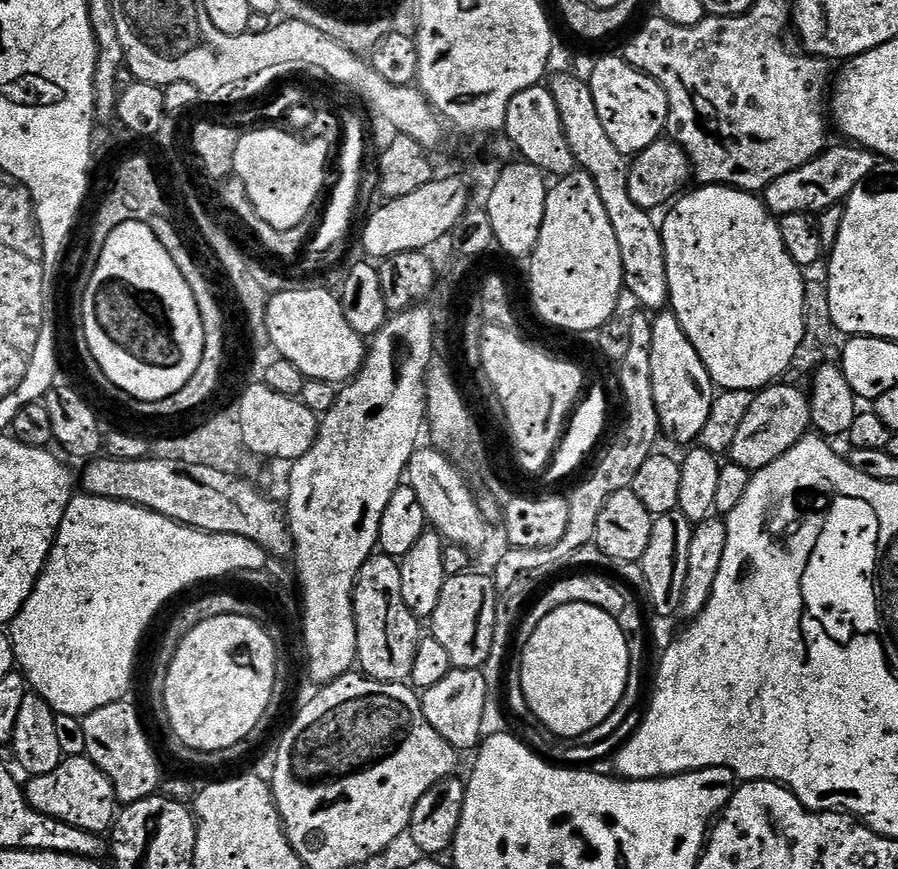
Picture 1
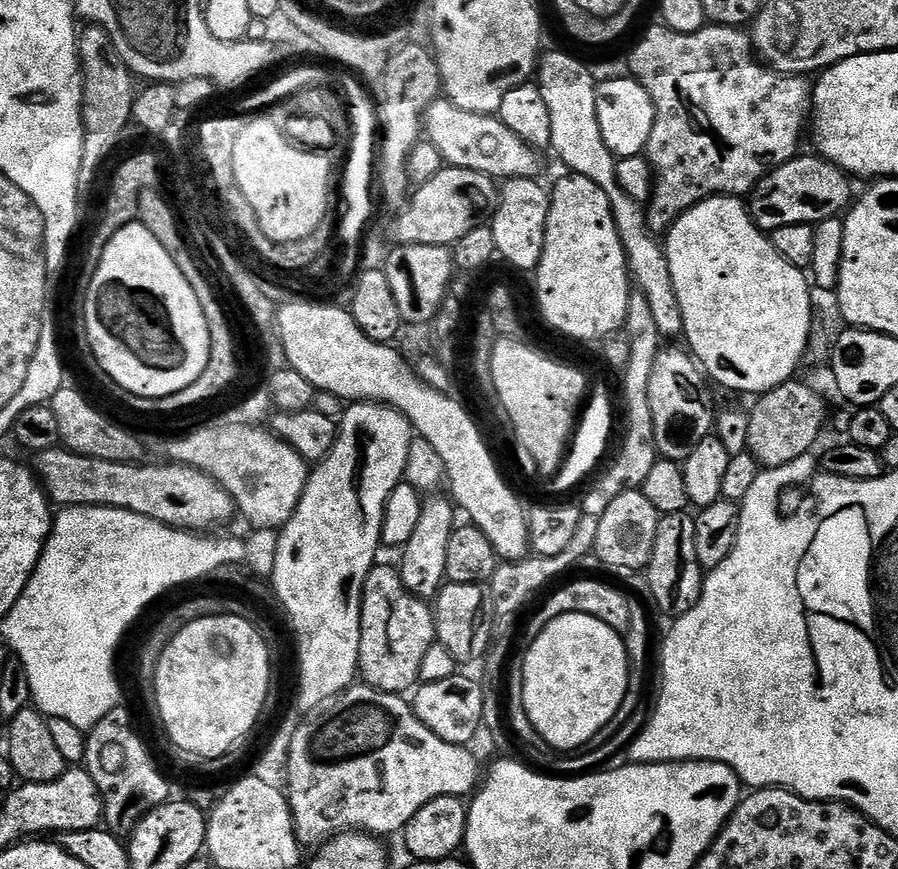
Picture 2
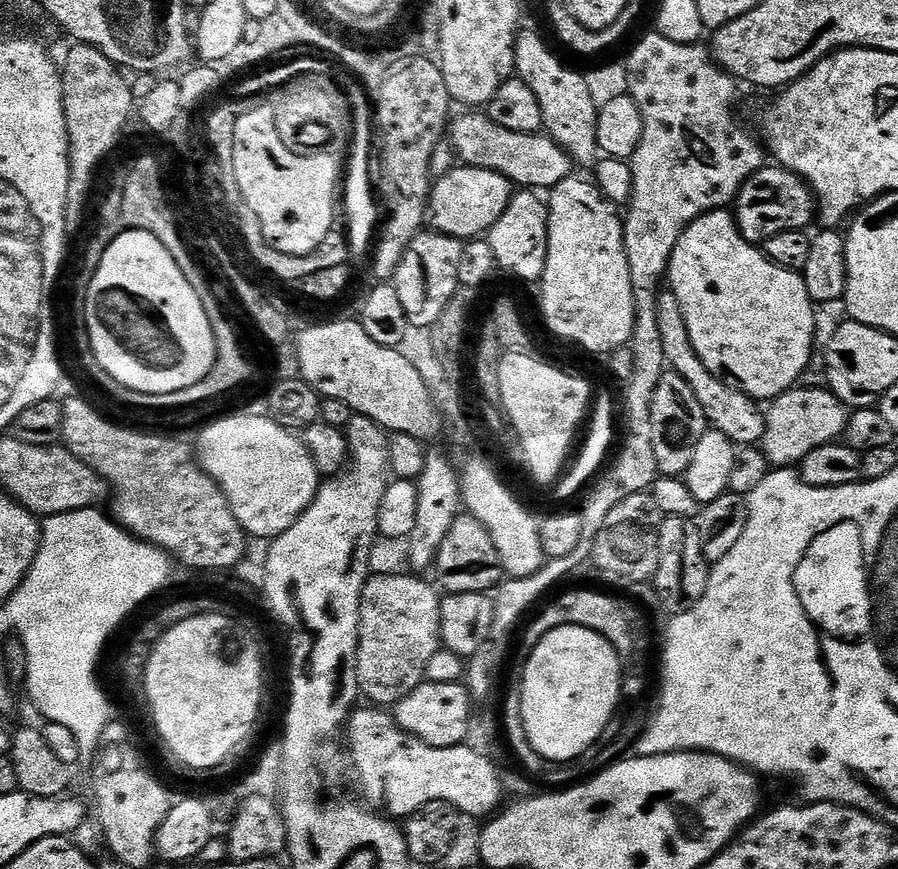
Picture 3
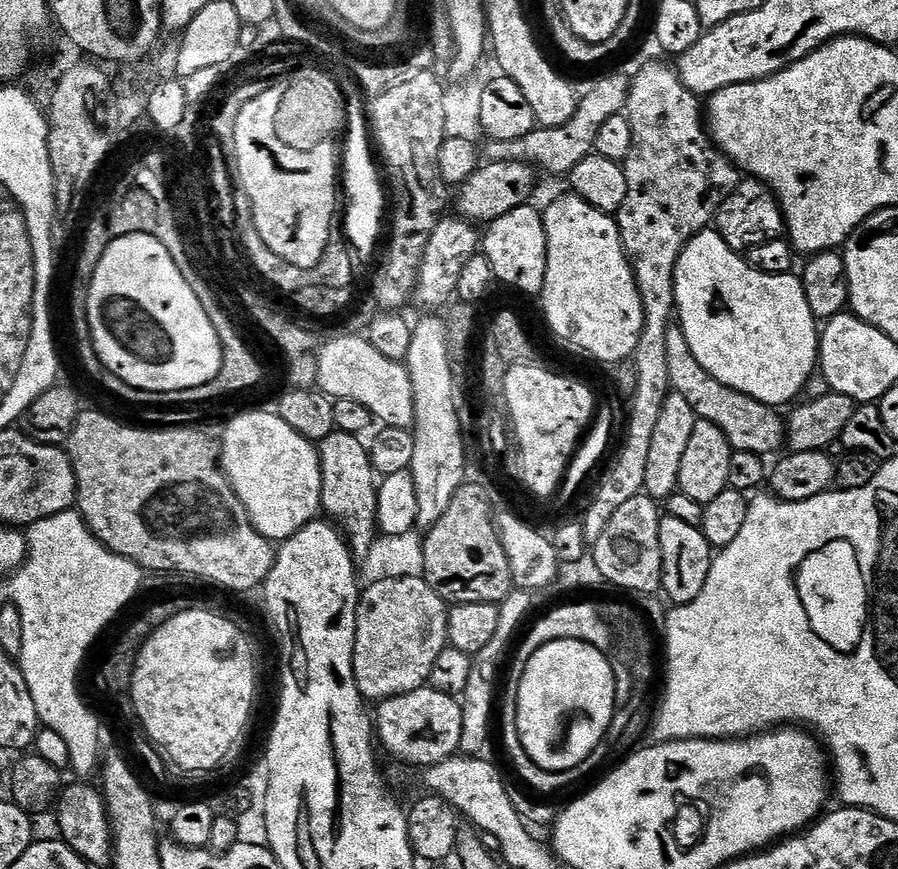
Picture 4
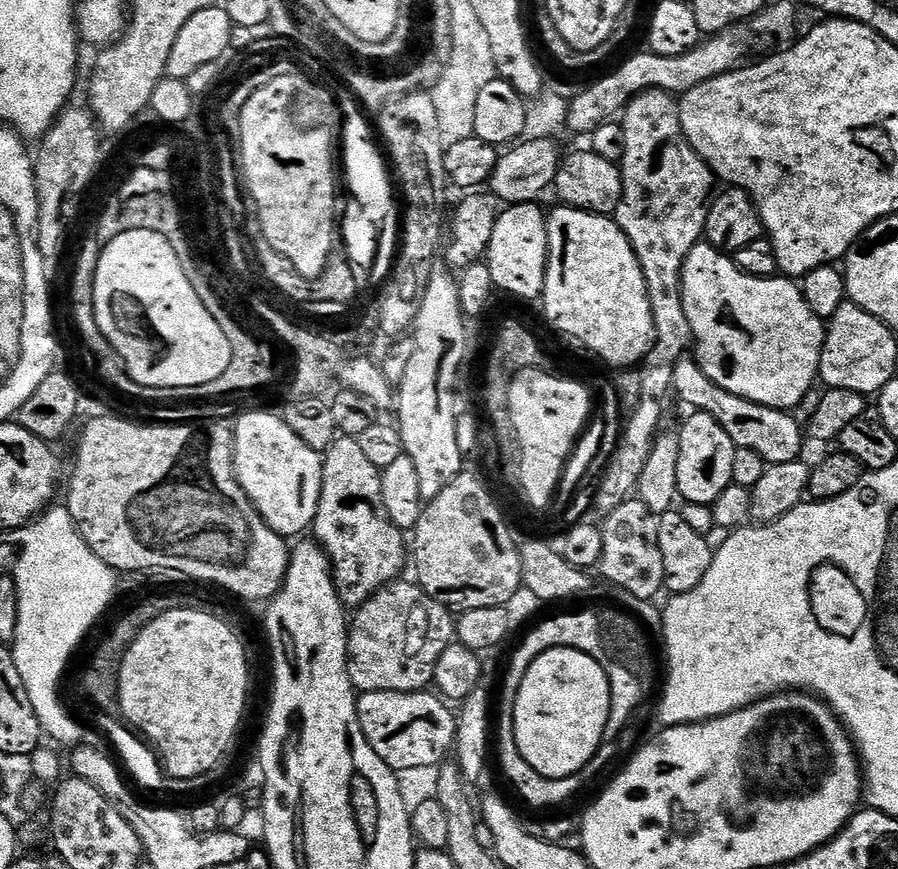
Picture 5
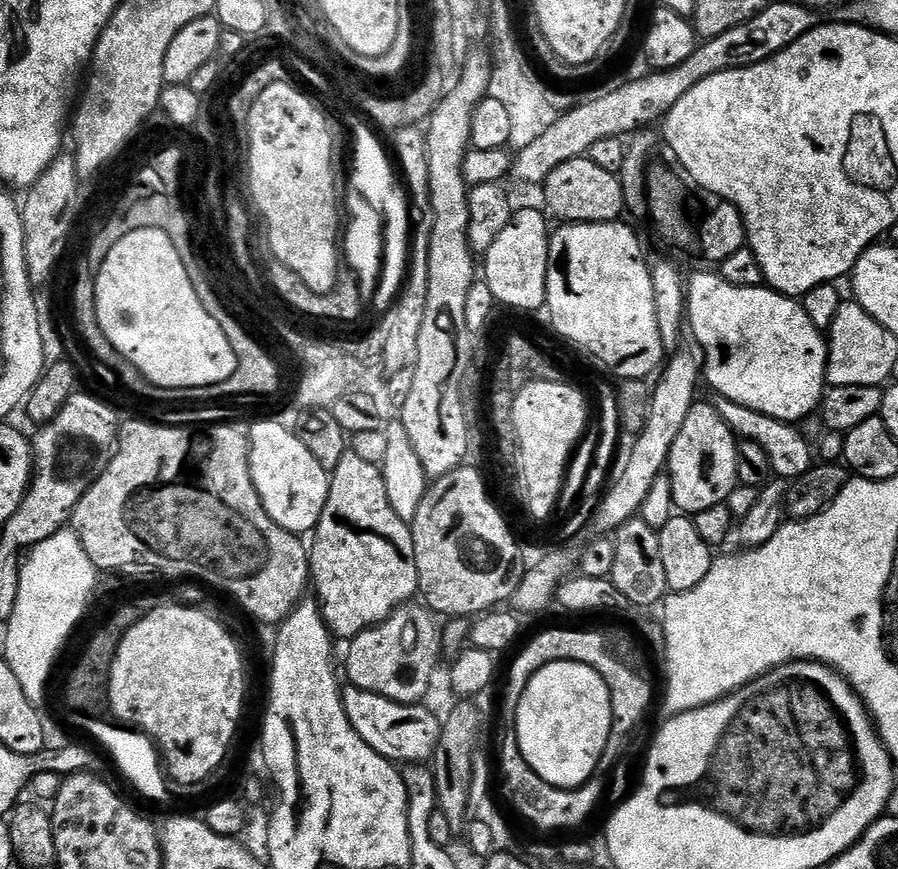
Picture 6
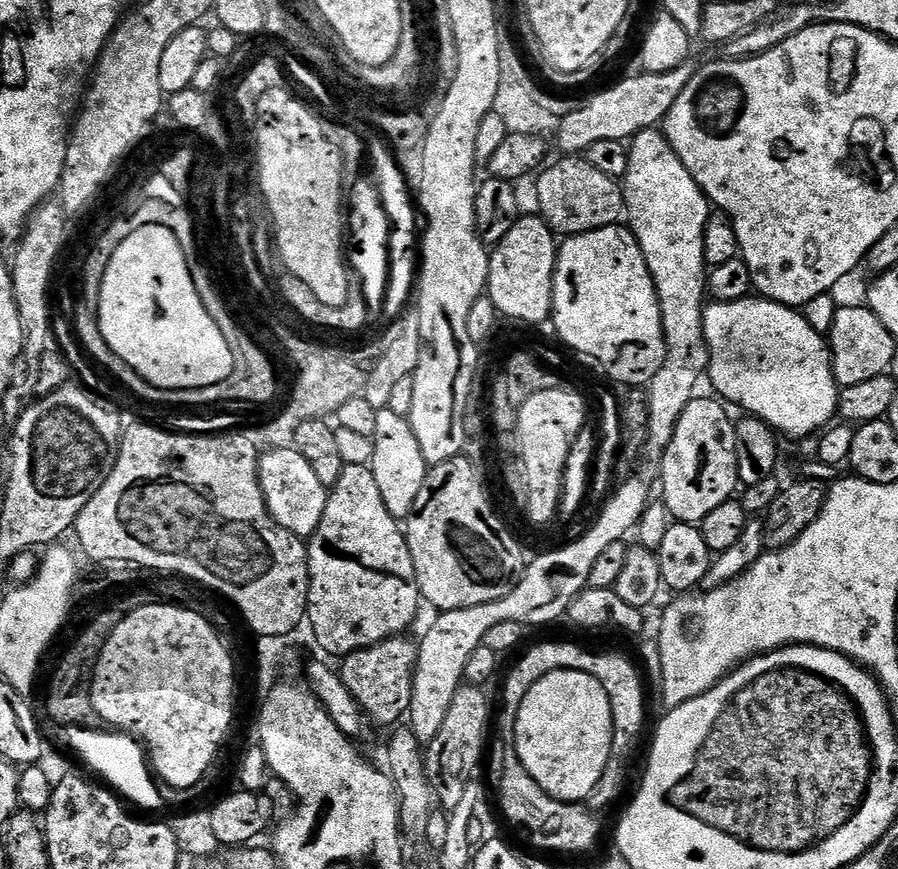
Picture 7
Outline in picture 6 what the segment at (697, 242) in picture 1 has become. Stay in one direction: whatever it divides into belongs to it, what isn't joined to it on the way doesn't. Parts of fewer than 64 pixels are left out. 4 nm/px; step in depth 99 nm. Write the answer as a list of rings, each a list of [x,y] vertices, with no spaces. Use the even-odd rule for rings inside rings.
[[[708,270],[712,272],[696,272],[686,284],[686,324],[690,329],[690,336],[700,343],[699,351],[702,353],[702,376],[713,388],[716,396],[725,396],[727,400],[733,400],[736,404],[750,406],[750,410],[766,414],[775,420],[785,422],[799,422],[807,415],[815,413],[820,407],[821,400],[824,399],[826,391],[826,377],[828,375],[828,342],[825,333],[810,318],[806,318],[806,310],[799,299],[783,296],[781,292],[776,292],[773,288],[761,286],[759,288],[743,288],[734,286],[730,282],[722,279],[719,271]]]

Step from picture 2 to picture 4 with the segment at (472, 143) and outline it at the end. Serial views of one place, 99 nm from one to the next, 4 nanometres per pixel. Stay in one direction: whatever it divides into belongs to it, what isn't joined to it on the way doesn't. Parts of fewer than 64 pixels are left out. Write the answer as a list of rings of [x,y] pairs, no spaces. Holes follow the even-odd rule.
[[[616,72],[613,76],[604,76],[588,93],[581,95],[576,102],[574,116],[562,126],[554,126],[553,128],[542,128],[537,126],[530,134],[522,134],[522,138],[514,138],[513,140],[488,140],[488,152],[486,148],[486,156],[489,161],[509,160],[510,162],[526,163],[535,166],[541,173],[549,172],[552,176],[567,177],[568,173],[574,170],[574,166],[578,166],[578,162],[582,162],[582,158],[593,155],[596,139],[598,138],[598,130],[602,130],[602,126],[607,119],[621,115],[628,107],[628,85],[629,77],[623,76],[622,73]]]

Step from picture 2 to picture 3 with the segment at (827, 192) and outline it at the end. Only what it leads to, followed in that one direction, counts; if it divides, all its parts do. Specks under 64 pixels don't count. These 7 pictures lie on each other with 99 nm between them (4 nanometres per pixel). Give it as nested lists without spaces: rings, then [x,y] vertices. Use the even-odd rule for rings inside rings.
[[[765,166],[740,187],[734,201],[734,215],[740,233],[750,243],[762,246],[770,238],[774,238],[774,234],[807,229],[807,224],[817,219],[818,209],[816,197],[802,177],[788,168]]]

